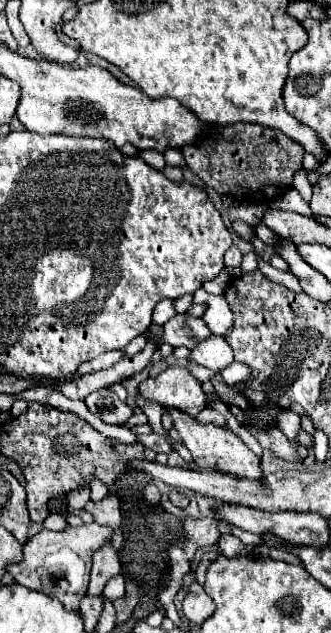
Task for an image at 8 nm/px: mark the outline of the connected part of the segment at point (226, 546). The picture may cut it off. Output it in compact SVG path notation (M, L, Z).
M221 535L219 541L217 541L217 549L221 555L225 557L235 557L235 555L241 555L241 553L247 553L247 545L243 545L237 537L233 535Z

